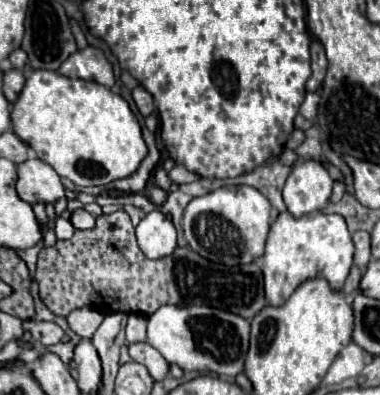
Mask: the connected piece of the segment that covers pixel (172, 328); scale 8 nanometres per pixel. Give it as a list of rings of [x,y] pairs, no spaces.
[[[165,304],[149,316],[147,342],[157,348],[169,364],[177,364],[185,372],[213,372],[223,378],[235,378],[243,372],[249,346],[249,322],[217,308]]]

